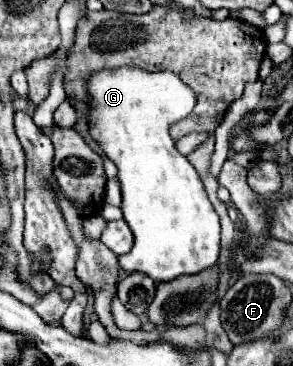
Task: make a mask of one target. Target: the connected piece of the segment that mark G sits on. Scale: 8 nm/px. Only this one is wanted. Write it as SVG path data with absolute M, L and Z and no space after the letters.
M116 68L116 70L102 70L102 72L96 72L90 76L88 80L88 94L92 96L92 100L88 102L90 110L92 110L92 120L90 120L90 134L94 136L94 140L102 146L102 150L106 152L106 156L110 160L114 160L114 164L118 166L118 180L120 180L120 186L122 186L122 212L124 212L124 220L128 222L132 234L134 234L134 248L120 256L118 262L124 270L128 272L146 272L148 276L152 278L158 278L162 282L166 280L174 280L178 276L184 276L184 274L198 274L210 266L214 266L218 262L218 256L220 256L220 220L218 220L218 214L212 206L212 202L208 200L208 194L202 186L202 180L196 172L196 168L186 160L186 156L182 156L176 146L174 146L174 140L170 138L168 134L168 128L170 124L186 118L192 110L194 110L194 104L196 104L196 96L194 92L176 76L176 74L170 74L170 72L144 72L144 70L138 70L138 68Z

